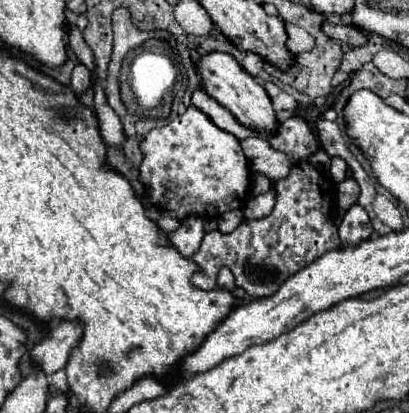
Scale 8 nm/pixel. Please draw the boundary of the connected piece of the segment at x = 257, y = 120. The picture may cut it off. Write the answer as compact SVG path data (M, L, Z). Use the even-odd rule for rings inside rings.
M209 52L205 56L199 56L197 64L197 74L201 78L203 90L215 98L221 106L225 106L243 126L253 128L257 132L263 132L265 136L271 136L277 128L277 118L275 118L275 110L271 106L271 100L267 96L267 92L263 90L263 86L259 82L253 80L251 74L247 74L241 64L225 52Z

